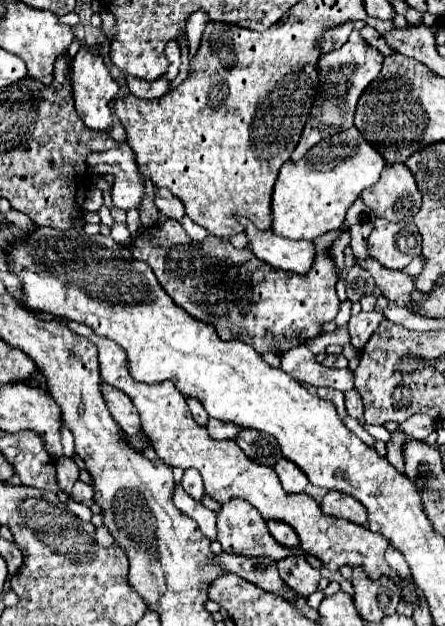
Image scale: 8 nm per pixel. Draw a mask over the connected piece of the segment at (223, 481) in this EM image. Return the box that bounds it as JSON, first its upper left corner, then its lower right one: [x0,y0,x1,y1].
[31,311,417,603]

